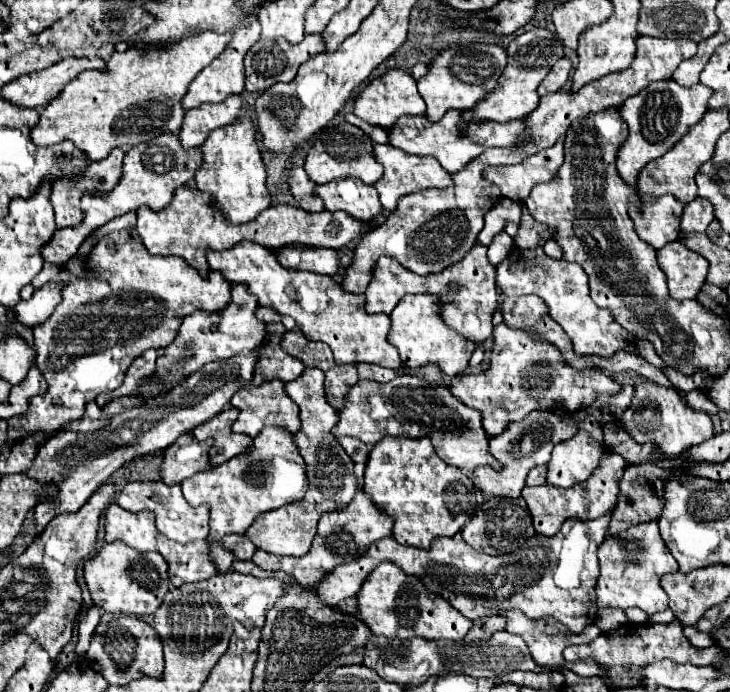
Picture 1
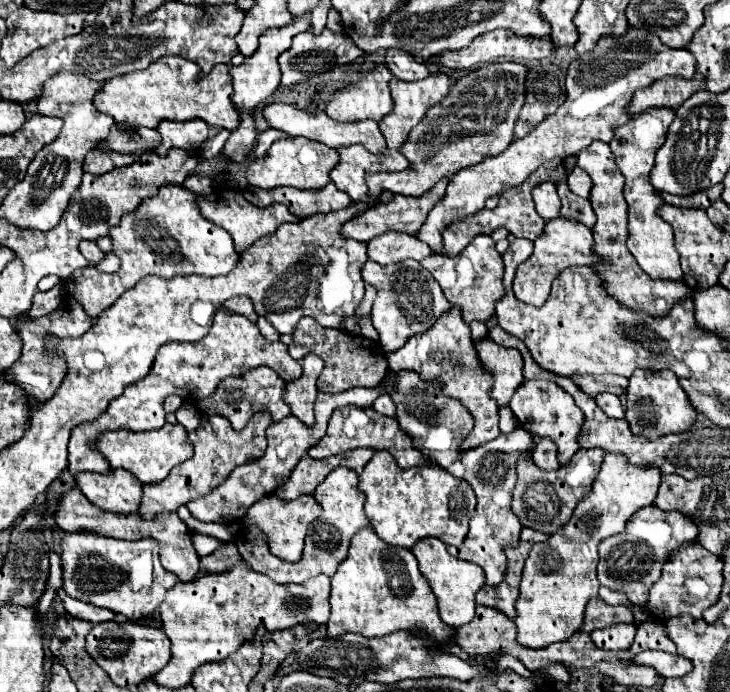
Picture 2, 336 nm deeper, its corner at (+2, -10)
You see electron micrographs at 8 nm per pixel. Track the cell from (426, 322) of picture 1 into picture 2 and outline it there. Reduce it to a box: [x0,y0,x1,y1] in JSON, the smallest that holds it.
[362,260,450,354]

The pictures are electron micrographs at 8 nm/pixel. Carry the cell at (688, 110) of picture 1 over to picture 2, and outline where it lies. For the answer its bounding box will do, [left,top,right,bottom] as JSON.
[610,108,682,280]

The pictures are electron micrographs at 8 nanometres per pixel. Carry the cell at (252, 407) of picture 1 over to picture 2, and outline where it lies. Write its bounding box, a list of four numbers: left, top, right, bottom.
[198,366,292,430]

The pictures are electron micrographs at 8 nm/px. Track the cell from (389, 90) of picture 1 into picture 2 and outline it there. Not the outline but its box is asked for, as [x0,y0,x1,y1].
[326,64,392,122]

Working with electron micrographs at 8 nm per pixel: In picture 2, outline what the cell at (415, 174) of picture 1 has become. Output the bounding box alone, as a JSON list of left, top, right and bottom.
[330,144,410,204]

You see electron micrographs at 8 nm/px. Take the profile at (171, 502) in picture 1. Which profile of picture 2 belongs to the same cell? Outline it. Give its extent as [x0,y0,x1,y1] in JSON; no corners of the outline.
[76,468,142,514]

